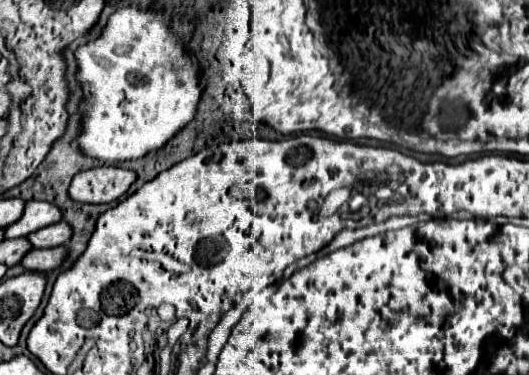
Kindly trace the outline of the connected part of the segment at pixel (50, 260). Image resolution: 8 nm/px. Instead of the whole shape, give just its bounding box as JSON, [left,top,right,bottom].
[19,246,67,272]

